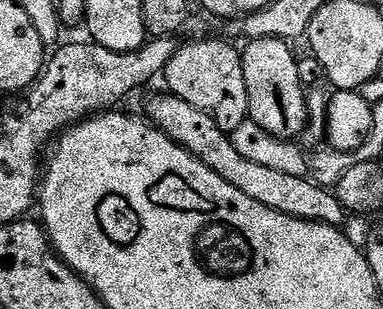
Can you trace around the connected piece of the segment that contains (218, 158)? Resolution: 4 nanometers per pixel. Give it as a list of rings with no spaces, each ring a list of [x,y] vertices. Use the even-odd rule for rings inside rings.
[[[161,93],[147,105],[145,114],[149,122],[163,131],[172,141],[176,141],[188,153],[192,153],[208,169],[220,173],[228,185],[240,189],[240,193],[252,197],[252,201],[260,201],[260,205],[268,205],[268,209],[276,209],[276,213],[284,213],[288,217],[296,217],[313,223],[323,223],[329,227],[341,228],[342,222],[348,219],[348,212],[340,205],[337,194],[333,190],[313,182],[306,175],[292,177],[289,173],[279,173],[276,169],[268,169],[257,161],[248,161],[232,145],[230,135],[208,117],[208,113],[200,113],[188,101],[180,101],[180,97],[169,93]]]

